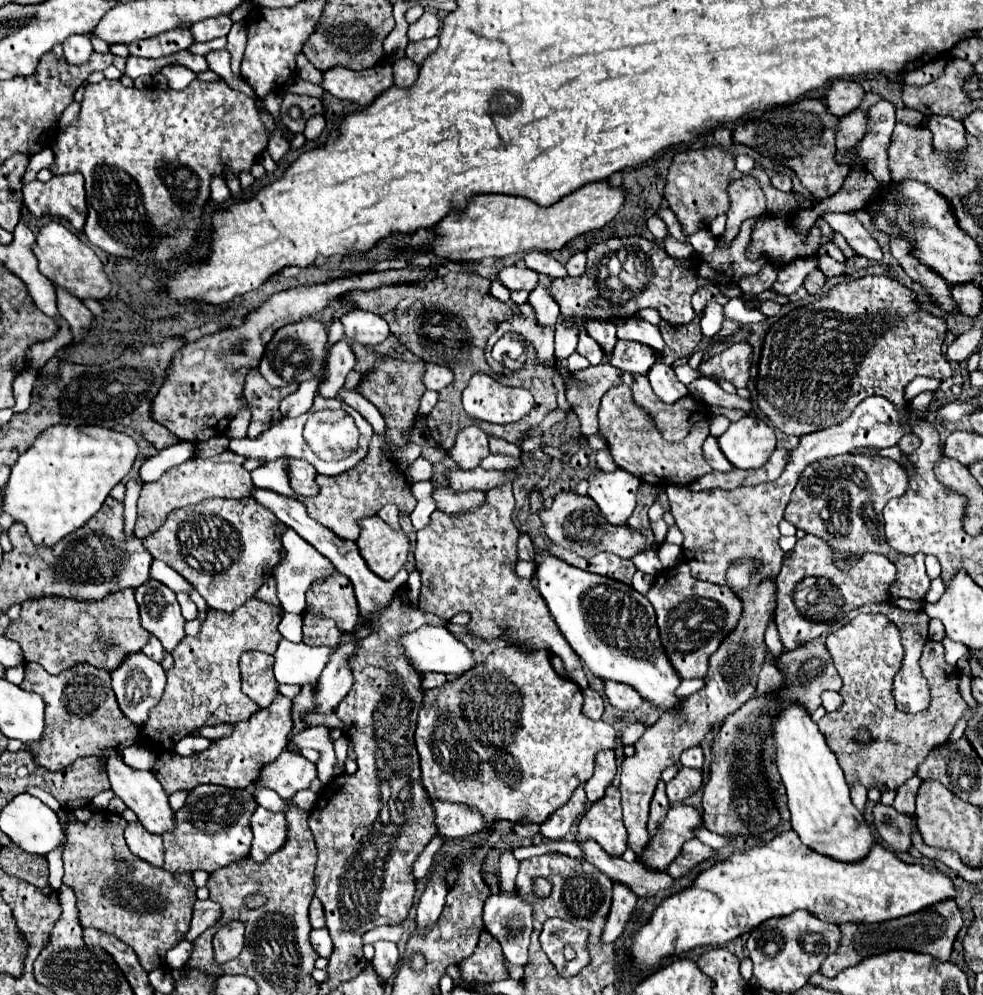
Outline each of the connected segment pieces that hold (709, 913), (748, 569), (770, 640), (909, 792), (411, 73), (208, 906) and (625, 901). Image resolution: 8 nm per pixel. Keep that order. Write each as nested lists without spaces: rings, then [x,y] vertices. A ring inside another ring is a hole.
[[[790,830],[764,846],[746,848],[726,862],[714,864],[690,888],[662,900],[650,922],[634,936],[630,956],[636,970],[646,974],[674,952],[730,942],[752,932],[760,922],[774,916],[788,916],[798,908],[830,924],[872,924],[916,914],[954,898],[956,886],[952,878],[934,864],[906,864],[880,844],[856,864],[834,862],[804,846],[796,832]]]
[[[742,560],[740,564],[734,564],[734,568],[728,570],[730,588],[732,590],[744,588],[744,584],[748,584],[748,580],[752,576],[752,568],[756,568],[756,564],[752,564],[752,560]]]
[[[773,615],[768,623],[768,632],[766,632],[766,646],[768,646],[768,650],[770,650],[774,656],[784,652],[784,646],[782,646],[782,642],[780,642],[780,636],[778,636],[778,630],[776,630]]]
[[[912,776],[910,780],[906,780],[898,790],[896,790],[896,800],[894,800],[894,808],[900,812],[900,814],[906,814],[906,816],[912,816],[914,814],[914,800],[916,800],[916,792],[918,792],[918,786],[920,786],[920,778],[918,776]]]
[[[400,58],[392,64],[394,70],[394,84],[398,88],[410,88],[418,78],[418,64],[410,58]]]
[[[196,900],[192,908],[192,926],[190,932],[186,934],[186,940],[194,942],[206,928],[214,926],[220,920],[220,916],[222,916],[220,904],[212,900]]]
[[[614,882],[614,898],[612,898],[612,910],[610,910],[610,916],[608,916],[608,922],[604,926],[604,936],[602,940],[604,942],[614,942],[622,930],[624,930],[624,924],[630,920],[632,916],[632,910],[636,906],[636,894],[620,884],[620,882]]]

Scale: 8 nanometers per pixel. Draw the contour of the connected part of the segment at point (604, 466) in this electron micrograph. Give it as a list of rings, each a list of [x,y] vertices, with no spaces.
[[[604,448],[604,450],[600,450],[598,454],[596,454],[596,460],[598,460],[598,468],[600,470],[604,470],[604,472],[614,472],[618,466],[616,466],[616,462],[612,460],[612,454],[610,454],[610,450],[608,448]]]

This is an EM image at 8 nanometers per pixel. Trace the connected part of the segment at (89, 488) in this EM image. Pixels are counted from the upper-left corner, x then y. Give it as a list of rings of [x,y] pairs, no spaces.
[[[56,424],[46,428],[34,444],[18,458],[10,472],[6,490],[2,490],[4,512],[14,516],[16,522],[22,522],[34,540],[34,544],[52,546],[64,536],[76,532],[84,526],[104,504],[110,490],[128,476],[134,460],[138,456],[138,444],[124,432],[116,432],[102,426],[64,426]]]

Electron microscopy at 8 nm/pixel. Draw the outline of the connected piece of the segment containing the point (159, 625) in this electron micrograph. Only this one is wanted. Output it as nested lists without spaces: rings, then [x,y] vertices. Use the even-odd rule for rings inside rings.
[[[148,580],[136,588],[136,602],[140,606],[142,628],[156,636],[166,652],[172,652],[186,636],[186,620],[180,614],[176,594],[168,586]]]

